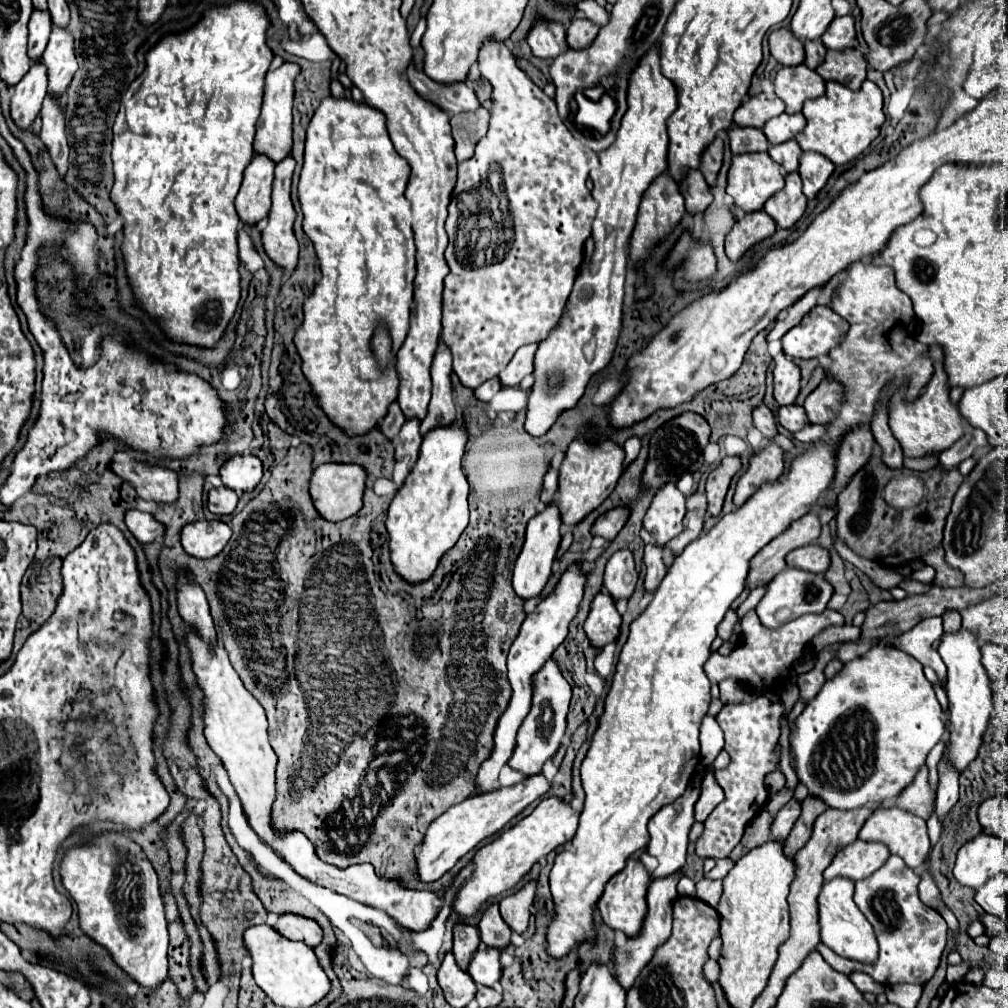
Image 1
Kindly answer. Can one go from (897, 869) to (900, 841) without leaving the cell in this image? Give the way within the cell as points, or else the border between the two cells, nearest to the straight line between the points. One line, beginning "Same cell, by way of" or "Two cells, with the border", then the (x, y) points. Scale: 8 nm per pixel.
Two cells, with the border (890, 855), (897, 855), (899, 858), (902, 858), (905, 861), (905, 864), (907, 864), (909, 868), (919, 870)

